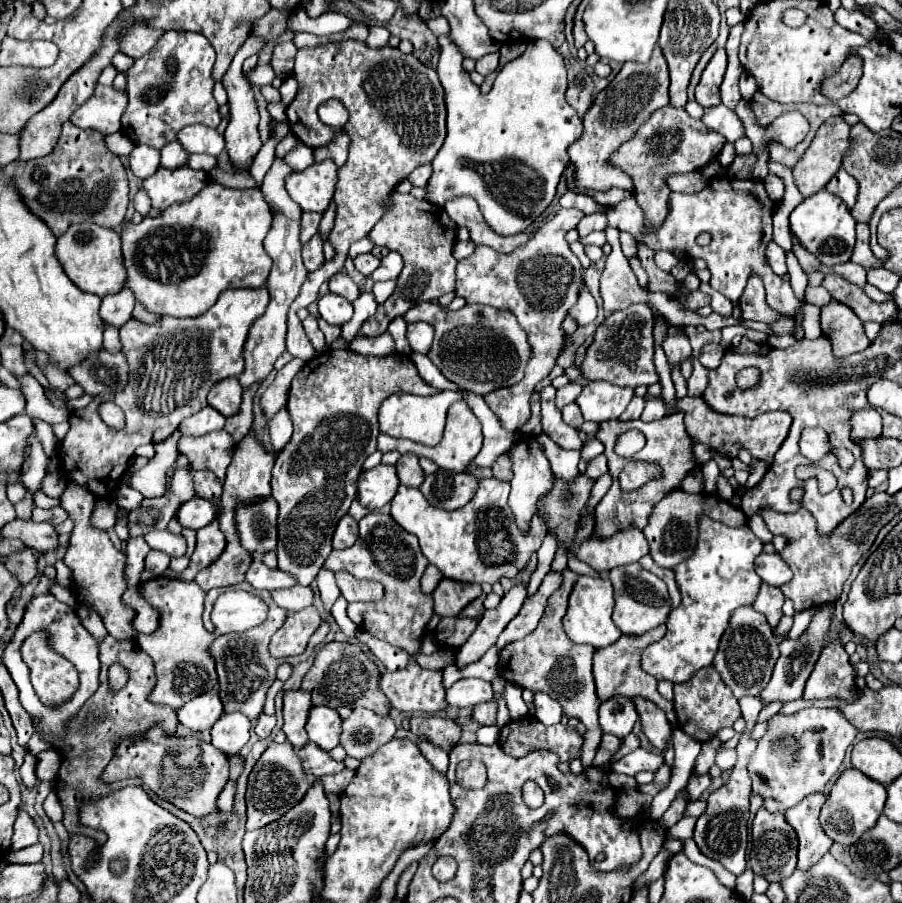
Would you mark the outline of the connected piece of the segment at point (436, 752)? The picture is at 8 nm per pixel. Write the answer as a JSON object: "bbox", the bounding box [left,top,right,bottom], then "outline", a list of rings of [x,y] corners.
{"bbox":[419,740,449,772],"outline":[[[427,740],[421,742],[419,746],[421,746],[421,752],[425,754],[425,758],[427,758],[433,766],[437,766],[437,770],[447,772],[449,756],[447,756],[447,752],[445,752],[441,746],[437,746],[437,744],[433,744],[433,742],[427,742]]]}

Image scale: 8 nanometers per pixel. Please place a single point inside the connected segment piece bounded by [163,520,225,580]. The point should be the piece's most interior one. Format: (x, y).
(210, 541)

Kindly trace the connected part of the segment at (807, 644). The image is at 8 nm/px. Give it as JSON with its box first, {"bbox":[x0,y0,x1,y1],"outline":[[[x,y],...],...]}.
{"bbox":[761,604,833,706],"outline":[[[823,604],[815,610],[807,630],[797,638],[797,640],[791,640],[791,638],[785,638],[781,644],[779,644],[779,658],[777,658],[777,664],[775,664],[775,670],[773,670],[773,676],[767,684],[767,688],[761,692],[761,702],[763,706],[769,706],[771,702],[779,700],[779,702],[789,702],[789,700],[797,700],[803,696],[803,688],[805,688],[805,682],[809,678],[809,674],[813,672],[813,666],[817,662],[817,658],[821,656],[821,650],[825,648],[825,640],[829,636],[829,624],[831,624],[831,616],[833,616],[833,606],[831,604]]]}

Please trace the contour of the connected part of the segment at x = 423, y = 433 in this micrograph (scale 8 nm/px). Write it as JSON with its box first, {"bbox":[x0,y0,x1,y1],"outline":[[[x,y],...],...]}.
{"bbox":[379,390,463,446],"outline":[[[445,390],[435,396],[411,396],[411,394],[393,394],[379,408],[379,426],[381,432],[393,438],[407,438],[417,444],[437,446],[443,438],[445,414],[449,406],[463,398],[461,390]]]}

